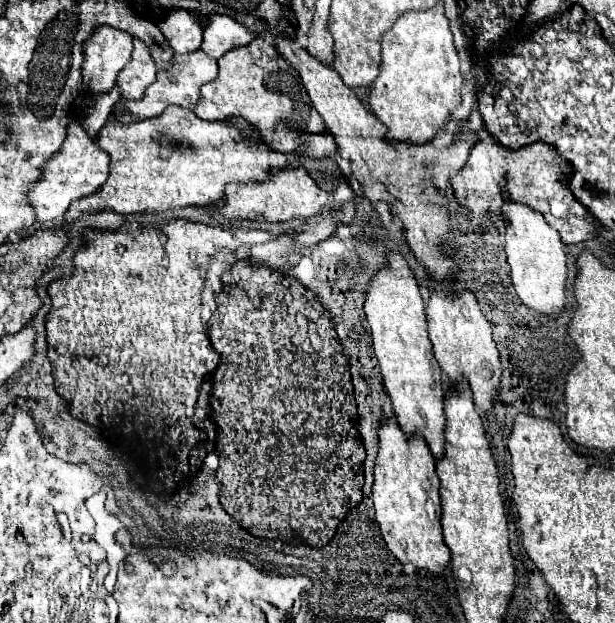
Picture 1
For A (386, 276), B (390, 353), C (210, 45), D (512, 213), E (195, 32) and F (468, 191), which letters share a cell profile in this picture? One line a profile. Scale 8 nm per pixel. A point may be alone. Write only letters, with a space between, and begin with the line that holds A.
A B
C
D
E
F

